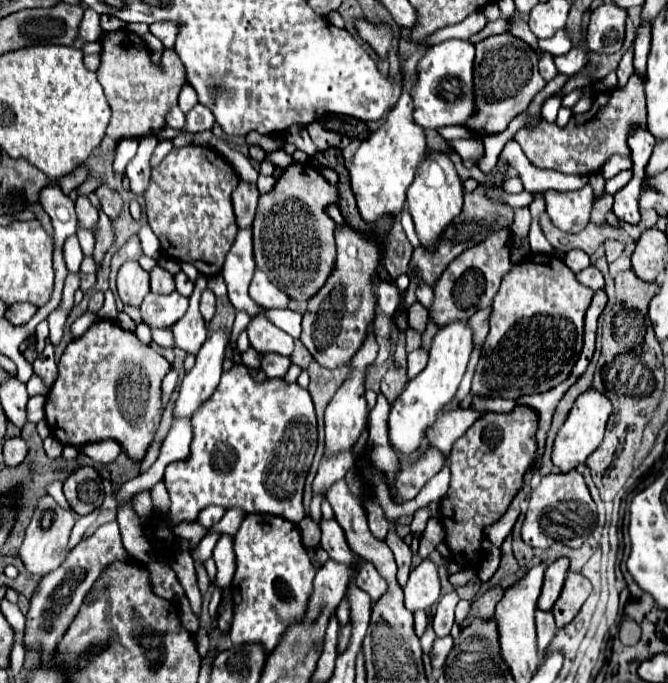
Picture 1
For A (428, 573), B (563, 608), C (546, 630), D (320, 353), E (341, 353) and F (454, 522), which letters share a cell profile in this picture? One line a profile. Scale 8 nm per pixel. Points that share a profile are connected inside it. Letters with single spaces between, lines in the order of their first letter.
A
B
C
D E
F

